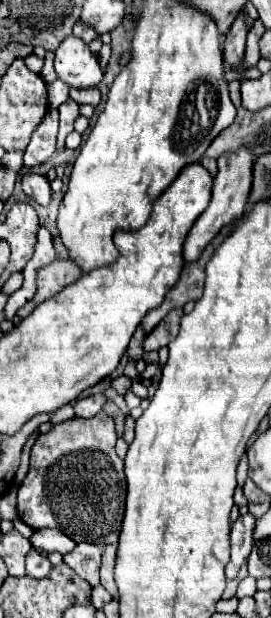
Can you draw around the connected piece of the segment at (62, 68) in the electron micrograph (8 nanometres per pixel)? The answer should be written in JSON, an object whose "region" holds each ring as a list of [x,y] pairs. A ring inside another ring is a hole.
{"region":[[[67,36],[55,52],[55,72],[71,88],[95,88],[103,70],[89,46],[75,36]]]}

